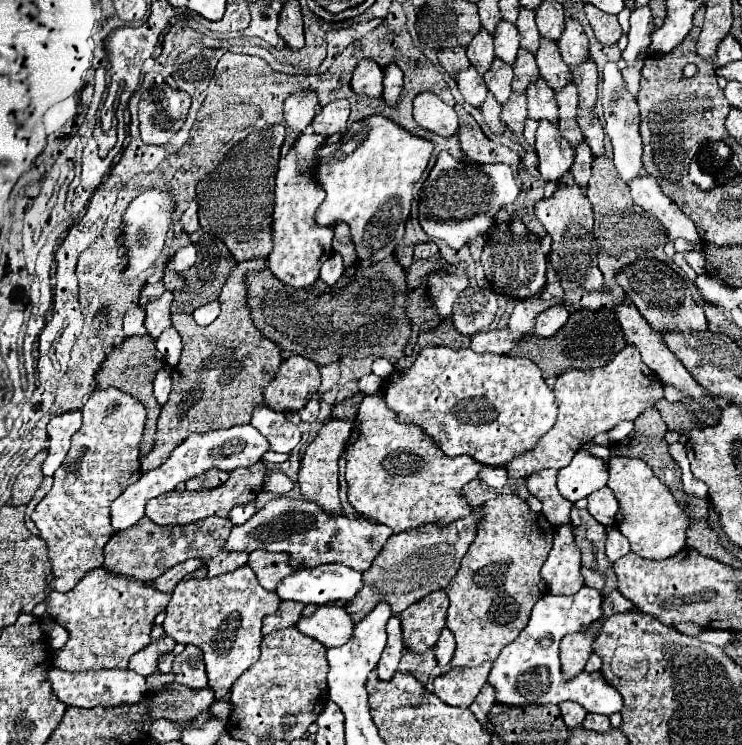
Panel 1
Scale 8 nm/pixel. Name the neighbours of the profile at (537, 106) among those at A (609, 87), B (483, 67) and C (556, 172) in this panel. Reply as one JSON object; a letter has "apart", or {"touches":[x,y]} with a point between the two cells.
{"A":"apart","B":"apart","C":{"touches":[548,120]}}

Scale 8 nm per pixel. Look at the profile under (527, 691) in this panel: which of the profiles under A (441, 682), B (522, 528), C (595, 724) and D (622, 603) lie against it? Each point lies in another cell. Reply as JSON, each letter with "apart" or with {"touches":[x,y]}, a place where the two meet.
{"A":{"touches":[489,671]},"B":{"touches":[522,628]},"C":{"touches":[597,713]},"D":{"touches":[602,608]}}

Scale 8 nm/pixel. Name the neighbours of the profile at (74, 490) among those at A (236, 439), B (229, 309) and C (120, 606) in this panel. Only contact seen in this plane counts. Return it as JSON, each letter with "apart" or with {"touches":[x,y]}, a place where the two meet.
{"A":{"touches":[116,498]},"B":{"touches":[139,465]},"C":{"touches":[76,582]}}

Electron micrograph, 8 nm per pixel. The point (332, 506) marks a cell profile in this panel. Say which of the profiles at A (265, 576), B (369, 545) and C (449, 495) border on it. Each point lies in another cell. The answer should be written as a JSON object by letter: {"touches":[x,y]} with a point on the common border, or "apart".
{"A":"apart","B":{"touches":[321,508]},"C":{"touches":[348,438]}}

